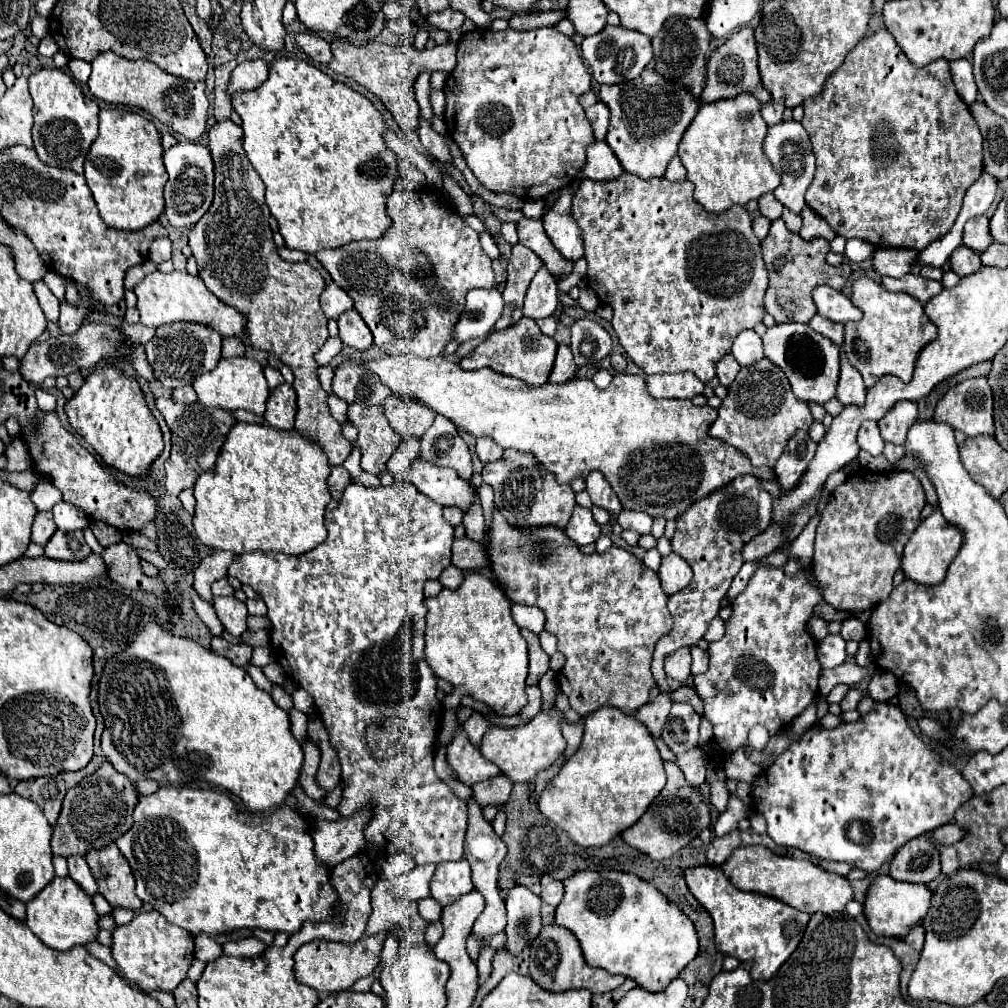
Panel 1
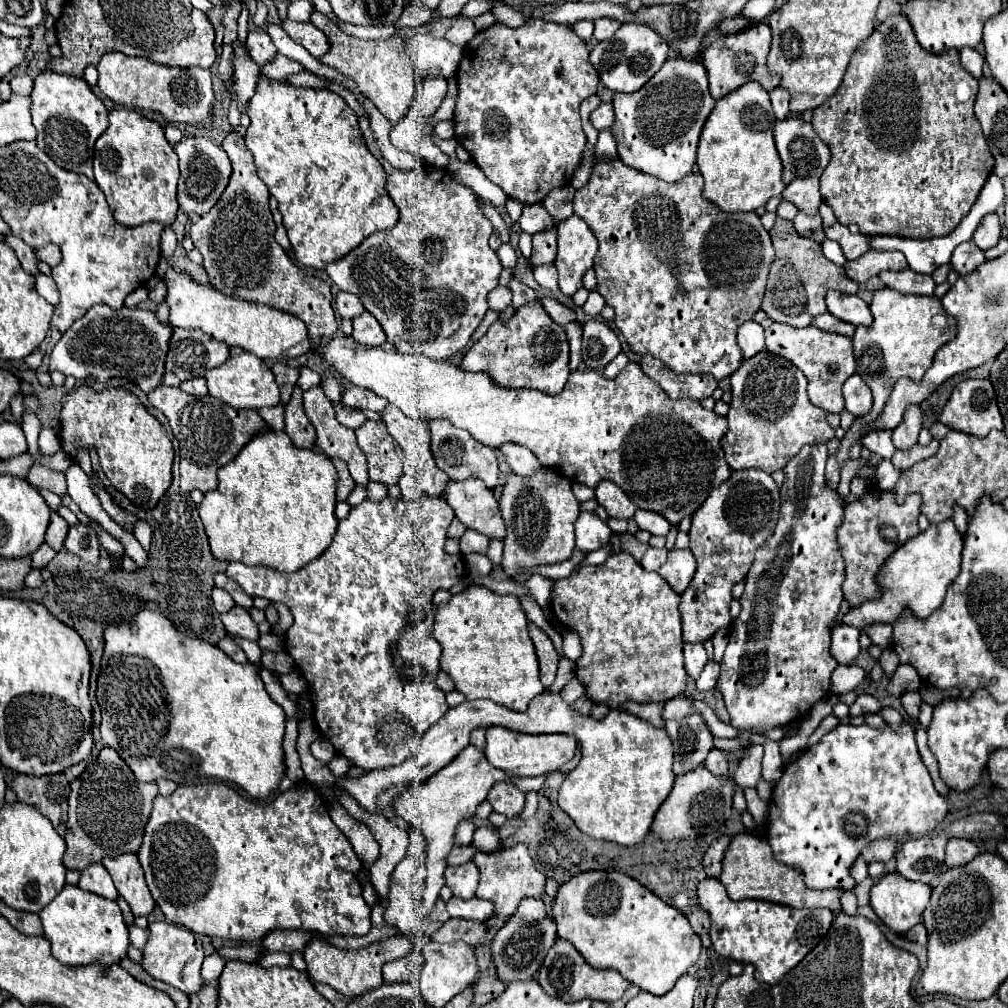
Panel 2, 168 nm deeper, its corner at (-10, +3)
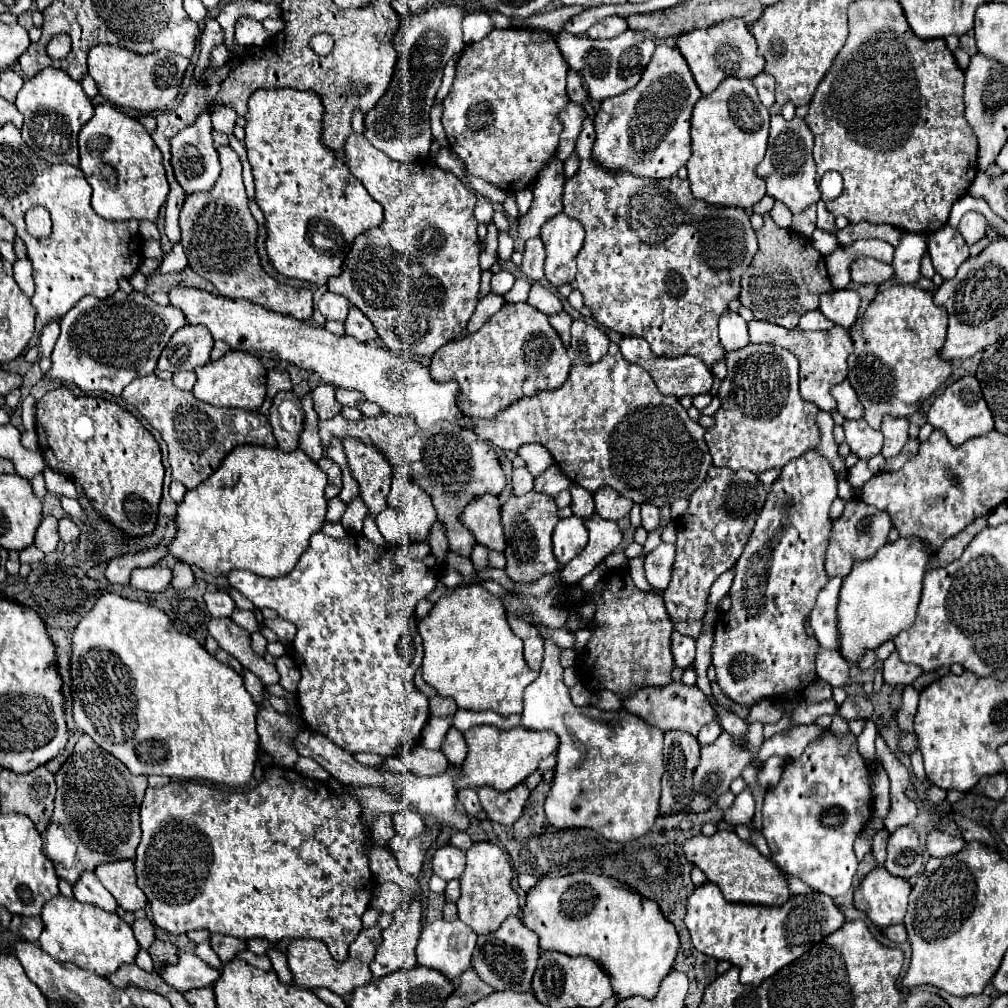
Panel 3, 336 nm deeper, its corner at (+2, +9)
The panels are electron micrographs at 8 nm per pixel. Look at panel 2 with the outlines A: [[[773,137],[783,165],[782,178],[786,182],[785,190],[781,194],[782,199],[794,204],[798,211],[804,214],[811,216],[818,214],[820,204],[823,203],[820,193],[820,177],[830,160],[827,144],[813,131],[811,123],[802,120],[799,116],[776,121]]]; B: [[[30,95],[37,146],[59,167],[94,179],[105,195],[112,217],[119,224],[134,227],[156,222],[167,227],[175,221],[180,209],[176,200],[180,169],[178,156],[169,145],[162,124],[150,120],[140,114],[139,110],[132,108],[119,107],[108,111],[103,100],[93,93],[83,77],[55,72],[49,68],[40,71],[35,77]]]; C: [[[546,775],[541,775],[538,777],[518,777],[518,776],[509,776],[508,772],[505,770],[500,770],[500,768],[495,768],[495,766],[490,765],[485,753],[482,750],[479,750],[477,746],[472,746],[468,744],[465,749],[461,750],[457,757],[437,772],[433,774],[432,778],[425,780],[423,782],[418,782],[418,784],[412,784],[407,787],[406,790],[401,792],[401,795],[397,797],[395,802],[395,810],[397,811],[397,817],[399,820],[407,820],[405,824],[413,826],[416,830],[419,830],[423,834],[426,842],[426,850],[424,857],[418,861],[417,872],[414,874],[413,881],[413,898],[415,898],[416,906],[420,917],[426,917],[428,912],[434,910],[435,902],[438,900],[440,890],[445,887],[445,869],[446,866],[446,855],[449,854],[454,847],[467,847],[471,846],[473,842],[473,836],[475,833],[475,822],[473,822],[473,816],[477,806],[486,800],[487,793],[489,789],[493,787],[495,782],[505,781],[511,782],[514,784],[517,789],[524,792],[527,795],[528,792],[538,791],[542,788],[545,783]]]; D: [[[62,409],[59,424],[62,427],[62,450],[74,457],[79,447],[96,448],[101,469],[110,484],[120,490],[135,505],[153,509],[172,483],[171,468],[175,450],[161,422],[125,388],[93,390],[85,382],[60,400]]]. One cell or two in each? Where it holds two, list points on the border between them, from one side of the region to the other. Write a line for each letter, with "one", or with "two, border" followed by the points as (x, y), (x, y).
A: one
B: two, border (108, 111), (107, 126), (94, 143), (91, 164), (94, 178)
C: two, border (471, 817), (463, 817), (454, 827), (452, 835), (452, 844), (454, 846)
D: one

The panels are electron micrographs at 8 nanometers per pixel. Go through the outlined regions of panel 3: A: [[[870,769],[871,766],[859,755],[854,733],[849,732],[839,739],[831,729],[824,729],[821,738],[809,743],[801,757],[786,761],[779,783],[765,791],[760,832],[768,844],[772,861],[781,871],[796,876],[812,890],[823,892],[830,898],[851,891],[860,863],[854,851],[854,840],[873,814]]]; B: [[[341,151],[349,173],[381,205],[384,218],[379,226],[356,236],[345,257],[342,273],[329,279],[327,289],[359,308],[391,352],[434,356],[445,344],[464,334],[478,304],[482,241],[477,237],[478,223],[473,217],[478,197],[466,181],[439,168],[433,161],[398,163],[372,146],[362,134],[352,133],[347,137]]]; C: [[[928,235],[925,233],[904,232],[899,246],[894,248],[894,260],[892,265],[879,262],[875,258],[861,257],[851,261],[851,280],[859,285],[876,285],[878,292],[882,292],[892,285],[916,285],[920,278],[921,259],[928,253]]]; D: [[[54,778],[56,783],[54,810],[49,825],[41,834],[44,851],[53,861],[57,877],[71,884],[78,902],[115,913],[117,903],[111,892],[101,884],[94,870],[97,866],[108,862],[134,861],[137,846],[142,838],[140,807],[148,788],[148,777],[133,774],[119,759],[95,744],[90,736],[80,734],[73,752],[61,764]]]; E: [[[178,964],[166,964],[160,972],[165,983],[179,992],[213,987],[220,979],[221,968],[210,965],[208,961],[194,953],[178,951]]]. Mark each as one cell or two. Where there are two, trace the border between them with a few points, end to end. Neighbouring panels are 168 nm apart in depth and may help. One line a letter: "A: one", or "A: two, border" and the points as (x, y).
A: one
B: one
C: two, border (892, 265), (891, 278), (877, 286)
D: two, border (93, 872), (86, 871), (73, 886)
E: one

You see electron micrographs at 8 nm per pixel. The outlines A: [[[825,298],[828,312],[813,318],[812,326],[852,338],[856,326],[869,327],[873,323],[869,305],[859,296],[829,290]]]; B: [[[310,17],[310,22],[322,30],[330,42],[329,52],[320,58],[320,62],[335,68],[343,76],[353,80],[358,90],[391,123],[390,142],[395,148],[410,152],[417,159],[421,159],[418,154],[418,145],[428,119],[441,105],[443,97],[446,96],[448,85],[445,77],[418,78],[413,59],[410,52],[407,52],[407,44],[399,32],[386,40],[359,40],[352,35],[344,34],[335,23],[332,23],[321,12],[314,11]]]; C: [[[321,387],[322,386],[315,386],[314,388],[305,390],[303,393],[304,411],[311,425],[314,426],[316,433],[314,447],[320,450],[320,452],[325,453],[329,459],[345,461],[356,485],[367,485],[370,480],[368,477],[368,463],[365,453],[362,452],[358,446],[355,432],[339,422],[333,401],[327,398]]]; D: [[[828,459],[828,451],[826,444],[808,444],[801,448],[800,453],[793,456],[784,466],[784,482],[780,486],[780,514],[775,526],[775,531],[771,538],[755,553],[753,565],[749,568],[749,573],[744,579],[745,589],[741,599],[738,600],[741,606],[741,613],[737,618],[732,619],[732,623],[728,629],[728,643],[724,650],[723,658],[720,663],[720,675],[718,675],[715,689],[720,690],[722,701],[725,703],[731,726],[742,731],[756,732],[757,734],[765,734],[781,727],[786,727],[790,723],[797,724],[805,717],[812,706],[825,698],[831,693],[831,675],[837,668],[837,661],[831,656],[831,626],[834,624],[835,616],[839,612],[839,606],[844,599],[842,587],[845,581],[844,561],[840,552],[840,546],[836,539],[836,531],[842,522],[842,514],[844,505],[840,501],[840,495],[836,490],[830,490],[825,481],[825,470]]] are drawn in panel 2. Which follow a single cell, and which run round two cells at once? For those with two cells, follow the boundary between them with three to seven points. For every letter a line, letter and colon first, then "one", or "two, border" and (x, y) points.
A: two, border (828, 312), (844, 321), (848, 321), (855, 327)
B: two, border (420, 79), (419, 87), (409, 106), (408, 112), (400, 121), (392, 125)
C: one
D: one

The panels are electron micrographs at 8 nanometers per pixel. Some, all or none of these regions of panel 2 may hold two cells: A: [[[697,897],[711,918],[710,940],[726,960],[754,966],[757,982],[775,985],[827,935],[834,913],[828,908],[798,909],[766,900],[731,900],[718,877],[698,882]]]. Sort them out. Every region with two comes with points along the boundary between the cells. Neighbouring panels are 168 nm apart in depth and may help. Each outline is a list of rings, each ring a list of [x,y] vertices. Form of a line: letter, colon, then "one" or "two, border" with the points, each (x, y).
A: one

